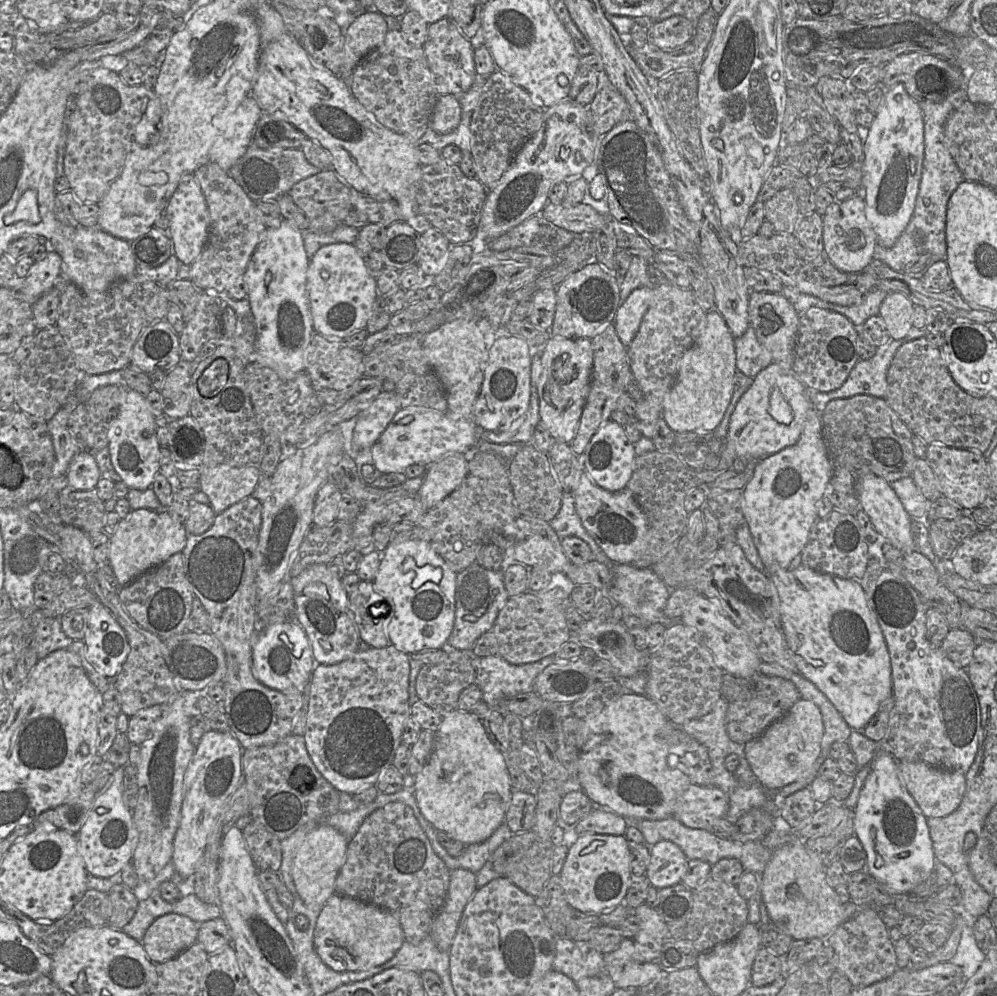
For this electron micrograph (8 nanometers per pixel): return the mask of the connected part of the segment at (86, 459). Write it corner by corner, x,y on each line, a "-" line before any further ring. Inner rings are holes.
84,450
74,455
67,470
67,485
76,490
91,490
96,487
100,476
94,453

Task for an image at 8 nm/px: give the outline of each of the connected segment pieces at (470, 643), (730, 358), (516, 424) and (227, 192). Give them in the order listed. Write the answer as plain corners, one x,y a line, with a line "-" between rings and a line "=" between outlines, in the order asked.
477,562
457,573
455,593
455,622
448,643
459,650
472,650
476,640
491,631
509,595
504,586
503,572
488,570
=
717,309
705,314
705,326
683,354
675,383
666,394
661,417
676,432
714,431
724,416
734,391
736,353
734,337
=
537,383
530,385
530,401
527,411
516,419
511,426
500,432
479,429
480,439
495,444
521,444
532,442
532,437
540,421
=
214,162
198,167
194,172
205,196
210,227
208,241
199,257
190,265
190,280
203,291
222,292
229,290
235,300
248,298
244,273
263,234
268,227
257,207
257,202
248,196
242,186

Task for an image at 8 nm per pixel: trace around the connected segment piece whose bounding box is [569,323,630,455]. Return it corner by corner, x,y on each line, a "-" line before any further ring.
613,323
602,328
602,331
591,339
591,344
594,357
590,388
576,435
569,443
570,448
576,455
583,453
593,435
606,421
610,420
611,413
617,409
618,399
625,393
625,381
630,371
627,348
619,339

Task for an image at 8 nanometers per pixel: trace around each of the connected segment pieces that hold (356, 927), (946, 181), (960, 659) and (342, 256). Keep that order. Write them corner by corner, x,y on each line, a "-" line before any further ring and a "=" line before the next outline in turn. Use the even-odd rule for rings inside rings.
333,894
322,906
314,929
314,946
321,960
337,972
365,971
390,960
405,942
395,914
377,905
=
966,80
964,87
947,96
940,102
918,102
923,114
924,123
924,160
912,218
899,236
894,245
885,248
877,244
874,258
888,265
896,272
904,272
909,264
918,260
919,255
928,253
934,261
943,260
946,257
946,212
950,196
965,179
949,149
950,119
952,111
958,108
967,99
=
965,628
950,629
941,644
943,653
957,666
967,668
978,640
=
334,243
322,246
310,259
307,271
307,294
315,331
326,338
346,339
356,330
366,327
378,290
376,279
369,274
356,247
349,243

